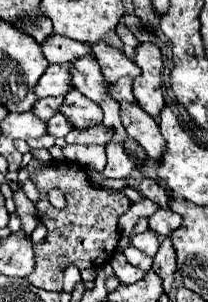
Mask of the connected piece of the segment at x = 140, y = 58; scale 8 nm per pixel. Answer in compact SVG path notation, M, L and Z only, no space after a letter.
M140 43L134 57L136 65L142 69L142 75L134 79L134 97L140 107L154 119L158 119L164 109L162 97L162 53L154 43Z

